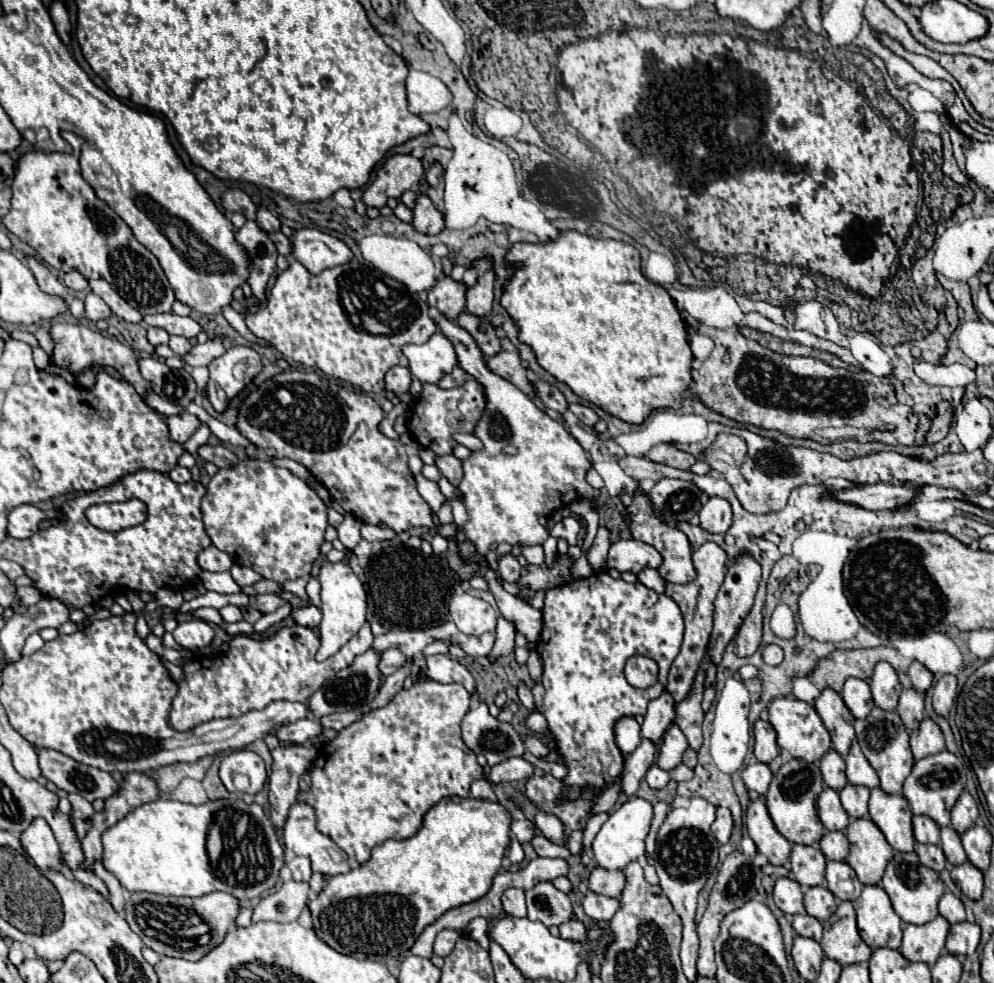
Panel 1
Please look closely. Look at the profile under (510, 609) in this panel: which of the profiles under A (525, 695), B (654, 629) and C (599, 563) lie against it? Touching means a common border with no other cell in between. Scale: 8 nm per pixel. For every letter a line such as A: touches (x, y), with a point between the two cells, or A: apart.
A: apart
B: touches (542, 626)
C: apart

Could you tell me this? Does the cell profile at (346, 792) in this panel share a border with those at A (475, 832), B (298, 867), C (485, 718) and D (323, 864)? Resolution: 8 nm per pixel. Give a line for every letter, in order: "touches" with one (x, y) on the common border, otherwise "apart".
A: touches (416, 831)
B: apart
C: touches (461, 732)
D: touches (316, 825)

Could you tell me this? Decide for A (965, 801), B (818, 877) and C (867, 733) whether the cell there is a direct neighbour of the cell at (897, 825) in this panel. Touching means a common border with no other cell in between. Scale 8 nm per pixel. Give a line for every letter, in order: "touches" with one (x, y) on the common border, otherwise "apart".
A: apart
B: apart
C: touches (888, 793)

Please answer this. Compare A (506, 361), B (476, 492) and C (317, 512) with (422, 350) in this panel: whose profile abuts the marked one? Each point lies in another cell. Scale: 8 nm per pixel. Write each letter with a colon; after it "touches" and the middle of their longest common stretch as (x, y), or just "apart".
A: apart
B: touches (452, 346)
C: apart

